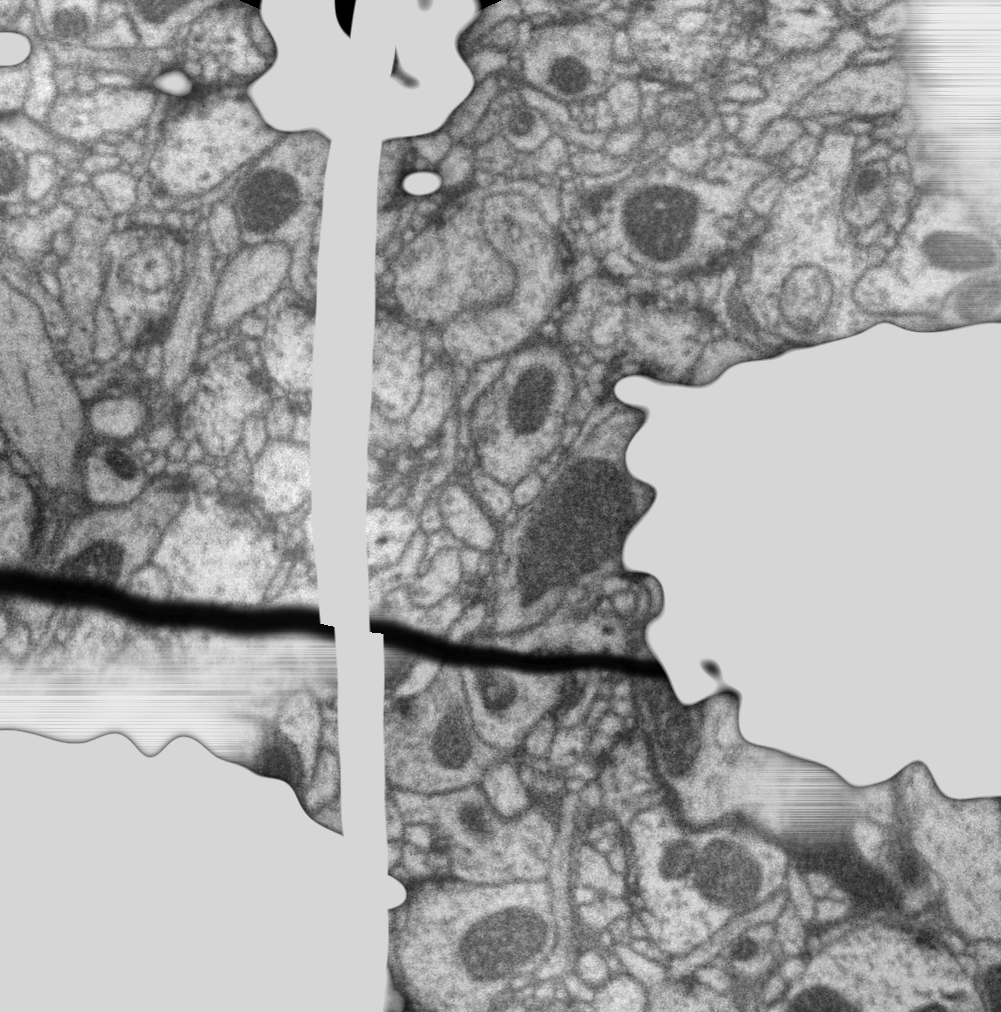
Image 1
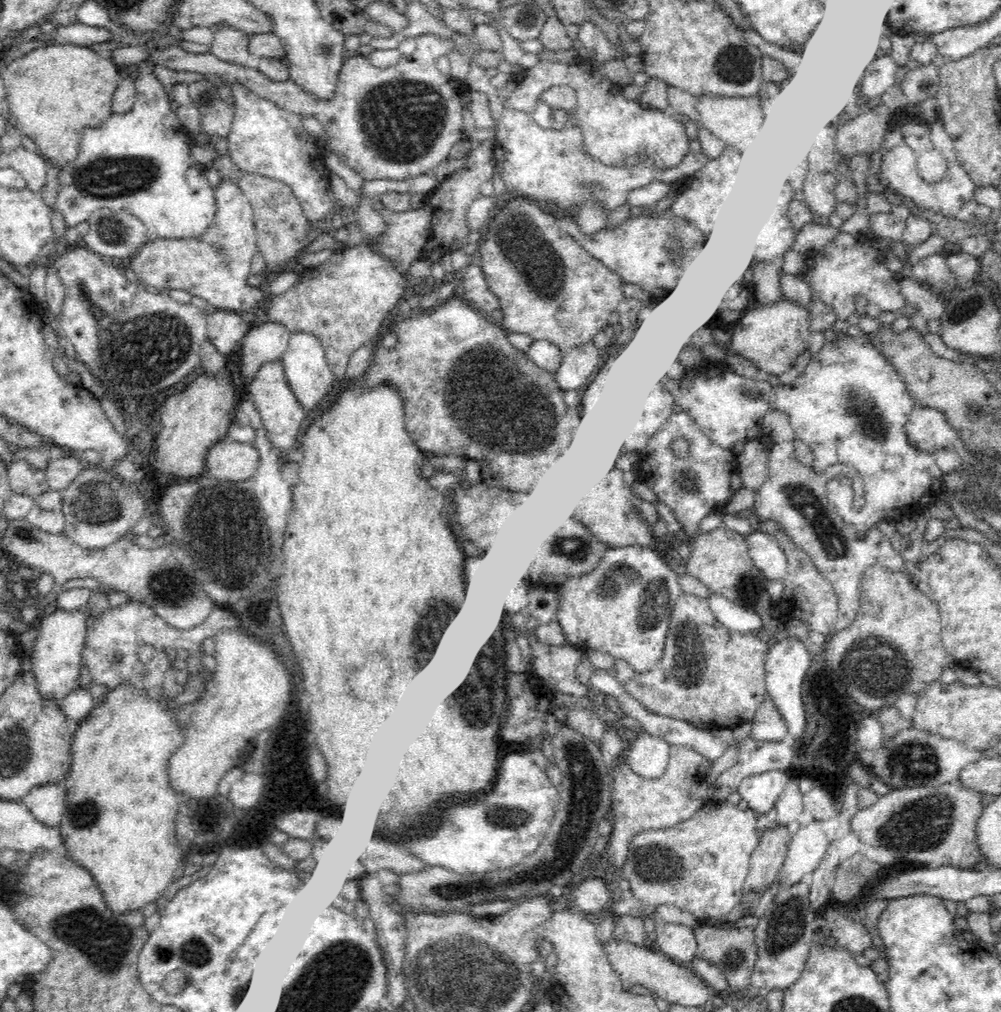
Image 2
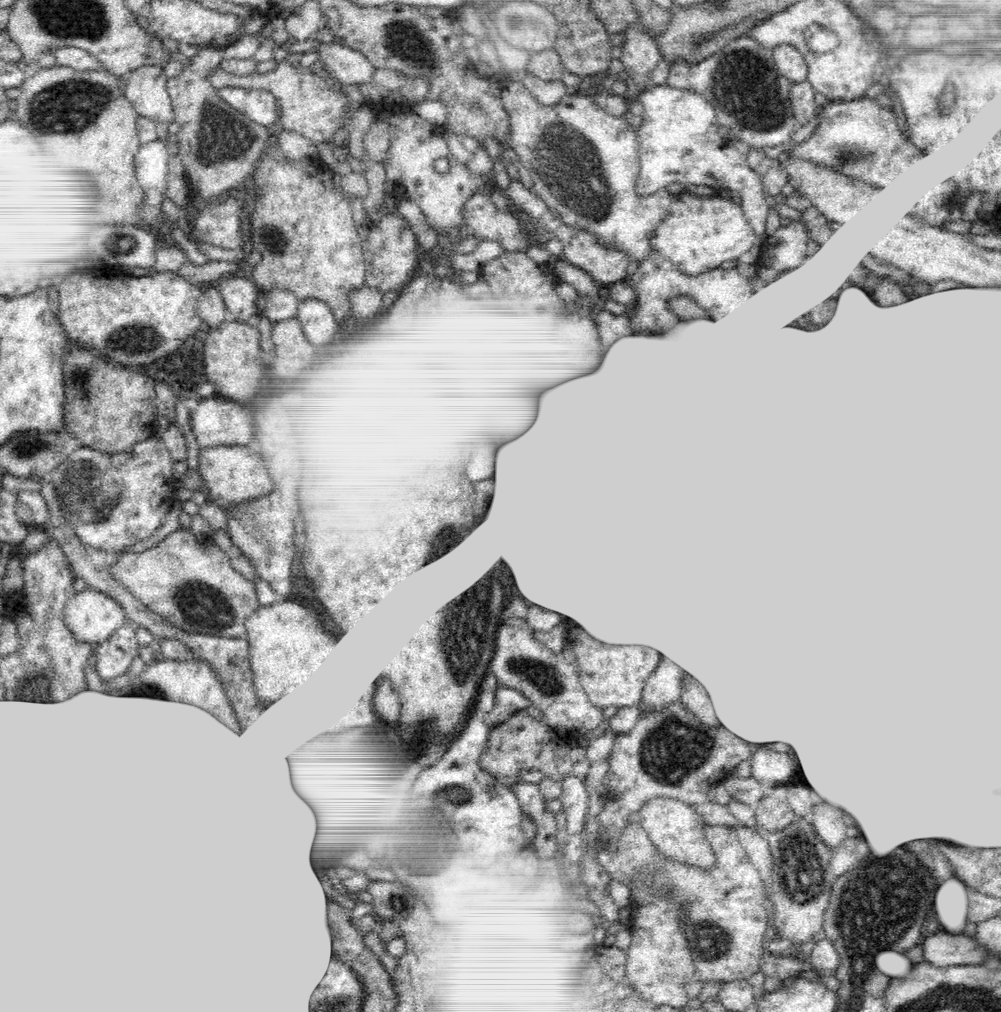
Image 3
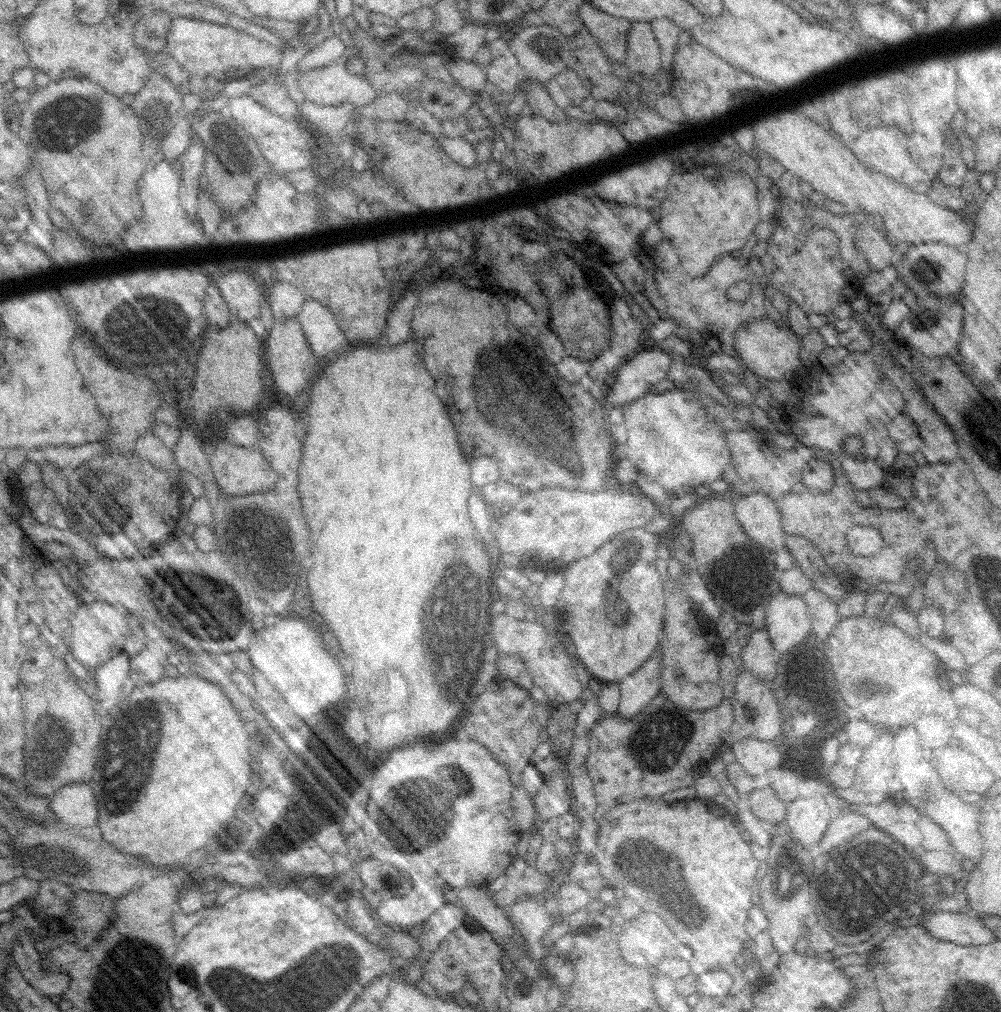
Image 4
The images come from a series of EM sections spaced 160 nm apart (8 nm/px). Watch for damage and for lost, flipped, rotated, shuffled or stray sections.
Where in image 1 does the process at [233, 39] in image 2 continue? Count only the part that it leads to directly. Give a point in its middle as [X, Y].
[804, 228]

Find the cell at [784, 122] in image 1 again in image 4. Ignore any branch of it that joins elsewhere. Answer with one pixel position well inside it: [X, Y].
[335, 86]

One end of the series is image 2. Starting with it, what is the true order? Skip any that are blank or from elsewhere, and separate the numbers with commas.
2, 1, 4, 3

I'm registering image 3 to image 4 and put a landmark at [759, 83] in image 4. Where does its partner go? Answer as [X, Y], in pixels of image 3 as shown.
[744, 43]

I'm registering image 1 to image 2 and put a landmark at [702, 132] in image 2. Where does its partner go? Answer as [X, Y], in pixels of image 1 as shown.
[306, 258]

